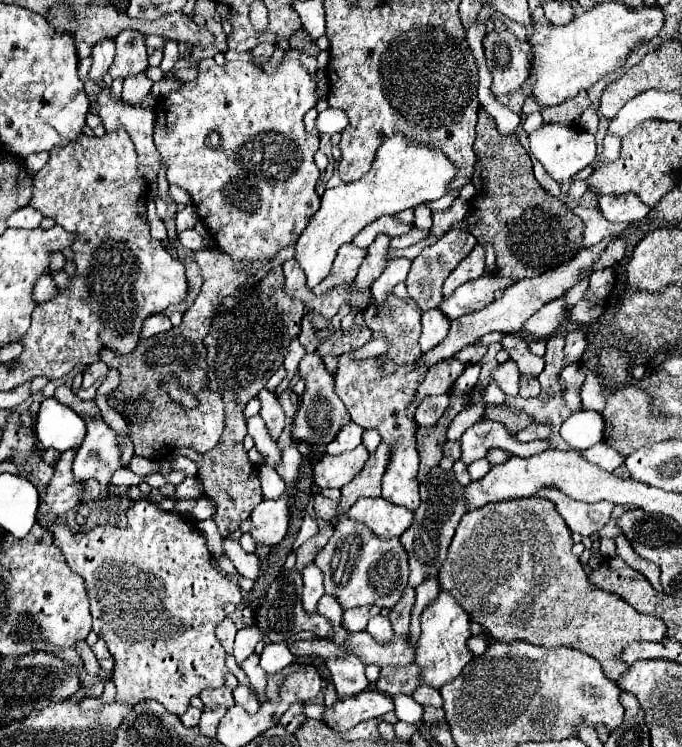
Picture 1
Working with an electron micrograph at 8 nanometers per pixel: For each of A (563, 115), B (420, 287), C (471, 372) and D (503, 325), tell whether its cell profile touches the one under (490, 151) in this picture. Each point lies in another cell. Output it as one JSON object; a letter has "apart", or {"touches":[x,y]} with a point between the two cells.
{"A":"apart","B":{"touches":[472,235]},"C":"apart","D":{"touches":[552,268]}}

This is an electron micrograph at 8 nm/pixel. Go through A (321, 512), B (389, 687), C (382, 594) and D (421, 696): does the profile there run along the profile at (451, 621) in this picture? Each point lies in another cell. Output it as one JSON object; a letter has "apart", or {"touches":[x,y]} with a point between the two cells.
{"A":"apart","B":{"touches":[419,672]},"C":"apart","D":{"touches":[430,686]}}

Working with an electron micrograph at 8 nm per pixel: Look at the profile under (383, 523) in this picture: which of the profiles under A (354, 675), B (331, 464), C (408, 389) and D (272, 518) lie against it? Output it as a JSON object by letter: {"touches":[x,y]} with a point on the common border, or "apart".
{"A":"apart","B":"apart","C":{"touches":[397,504]},"D":"apart"}

